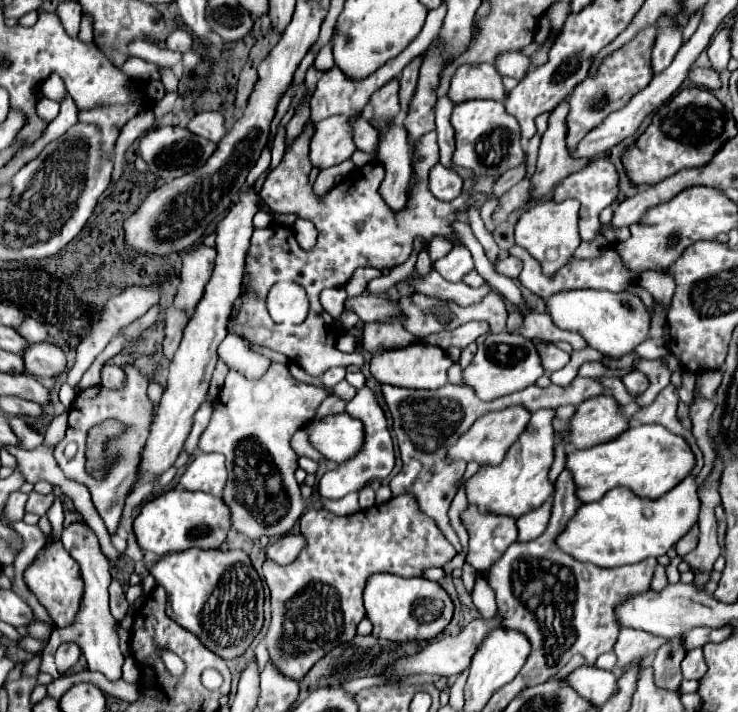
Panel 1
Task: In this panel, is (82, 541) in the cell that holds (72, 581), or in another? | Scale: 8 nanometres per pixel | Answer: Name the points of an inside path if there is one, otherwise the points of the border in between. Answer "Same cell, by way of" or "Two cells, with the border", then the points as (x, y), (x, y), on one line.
Two cells, with the border (74, 621), (75, 614), (78, 614), (79, 606), (81, 606), (83, 599), (83, 579), (82, 574), (79, 572), (78, 562), (66, 551), (61, 540)

